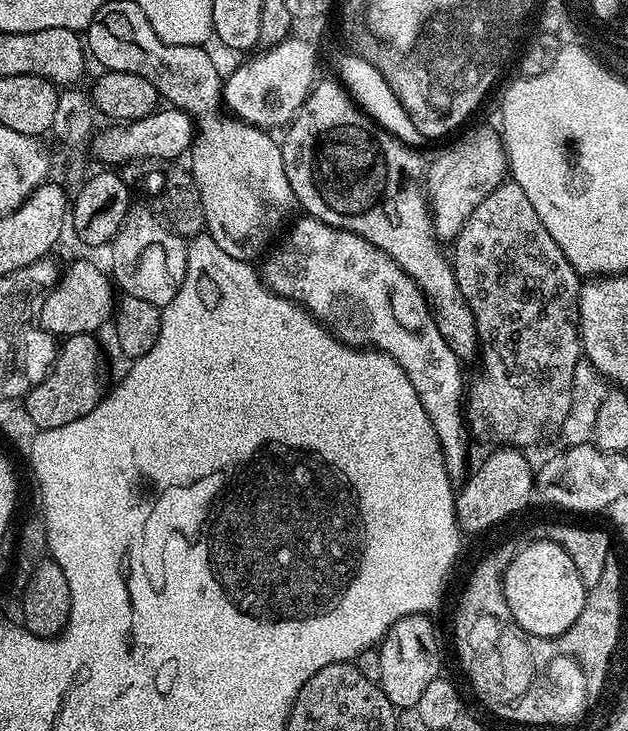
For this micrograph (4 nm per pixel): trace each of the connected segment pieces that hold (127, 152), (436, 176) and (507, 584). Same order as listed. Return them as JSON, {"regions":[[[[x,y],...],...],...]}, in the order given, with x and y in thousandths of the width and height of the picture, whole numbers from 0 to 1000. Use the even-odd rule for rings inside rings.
{"regions":[[[[272,145],[250,146],[248,152],[225,164],[205,164],[186,168],[183,172],[172,172],[164,178],[154,179],[143,193],[143,208],[148,215],[154,213],[166,227],[196,227],[207,219],[245,219],[250,222],[280,222],[285,213],[301,207],[306,193],[312,189],[312,172],[304,159],[296,157],[290,148]]],[[[795,185],[758,186],[715,208],[707,208],[678,230],[678,261],[688,286],[688,308],[702,330],[725,330],[742,298],[811,239],[809,211]],[[713,328],[713,330],[712,330]]],[[[850,739],[836,743],[812,769],[812,774],[803,781],[803,810],[812,837],[822,847],[822,852],[833,863],[844,867],[884,871],[914,856],[916,847],[925,839],[933,824],[938,806],[927,785],[920,785],[920,774],[908,765],[908,758],[893,744],[884,744],[874,739]]]]}

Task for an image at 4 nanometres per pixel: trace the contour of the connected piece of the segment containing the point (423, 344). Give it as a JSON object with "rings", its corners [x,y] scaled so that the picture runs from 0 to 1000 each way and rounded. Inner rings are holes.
{"rings":[[[486,294],[482,300],[471,308],[467,305],[451,319],[449,327],[438,335],[439,345],[436,339],[419,352],[420,387],[432,399],[465,410],[502,432],[548,469],[564,476],[597,476],[600,482],[611,482],[627,490],[627,495],[634,495],[634,501],[646,506],[653,523],[659,523],[659,534],[666,534],[666,544],[672,544],[672,555],[678,555],[685,577],[691,577],[713,650],[721,654],[737,653],[739,639],[745,635],[745,602],[748,603],[748,592],[742,584],[742,518],[739,520],[739,509],[732,505],[737,503],[736,494],[726,488],[723,479],[717,479],[717,473],[710,473],[710,462],[697,457],[697,446],[691,440],[675,398],[613,345],[583,331],[583,326],[525,309],[494,294]]]}

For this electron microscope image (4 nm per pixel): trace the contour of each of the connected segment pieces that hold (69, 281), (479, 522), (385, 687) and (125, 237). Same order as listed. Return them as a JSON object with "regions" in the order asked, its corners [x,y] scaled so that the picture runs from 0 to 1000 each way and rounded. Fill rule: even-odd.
{"regions":[[[[121,356],[110,367],[100,368],[83,398],[70,406],[70,417],[64,420],[61,434],[62,447],[72,454],[81,454],[91,462],[107,462],[118,457],[139,454],[158,456],[166,442],[177,439],[182,432],[182,389],[174,373],[166,372],[153,361],[140,356]]],[[[807,610],[779,618],[783,620],[760,637],[758,647],[752,653],[747,650],[725,674],[726,714],[739,731],[771,728],[799,715],[807,706],[831,699],[846,687],[847,679],[850,684],[850,635],[847,640],[846,632],[834,625],[839,622],[826,613]]],[[[680,841],[648,843],[613,867],[602,882],[608,900],[608,922],[604,927],[605,943],[621,955],[621,960],[634,971],[661,970],[666,955],[702,923],[701,919],[701,876],[694,871],[694,859]]],[[[229,285],[218,290],[217,286],[205,289],[197,308],[175,335],[175,378],[196,404],[228,408],[231,413],[260,423],[277,408],[277,402],[283,402],[296,380],[299,337],[295,324],[280,321],[253,294],[248,295],[240,295]]]]}

